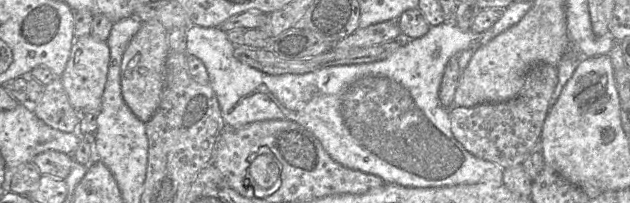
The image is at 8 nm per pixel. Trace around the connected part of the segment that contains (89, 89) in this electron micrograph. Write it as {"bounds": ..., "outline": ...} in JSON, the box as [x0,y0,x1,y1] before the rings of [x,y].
{"bounds":[61,34,110,114],"outline":[[[91,34],[75,38],[61,80],[69,101],[80,114],[100,111],[110,63],[110,48]]]}

